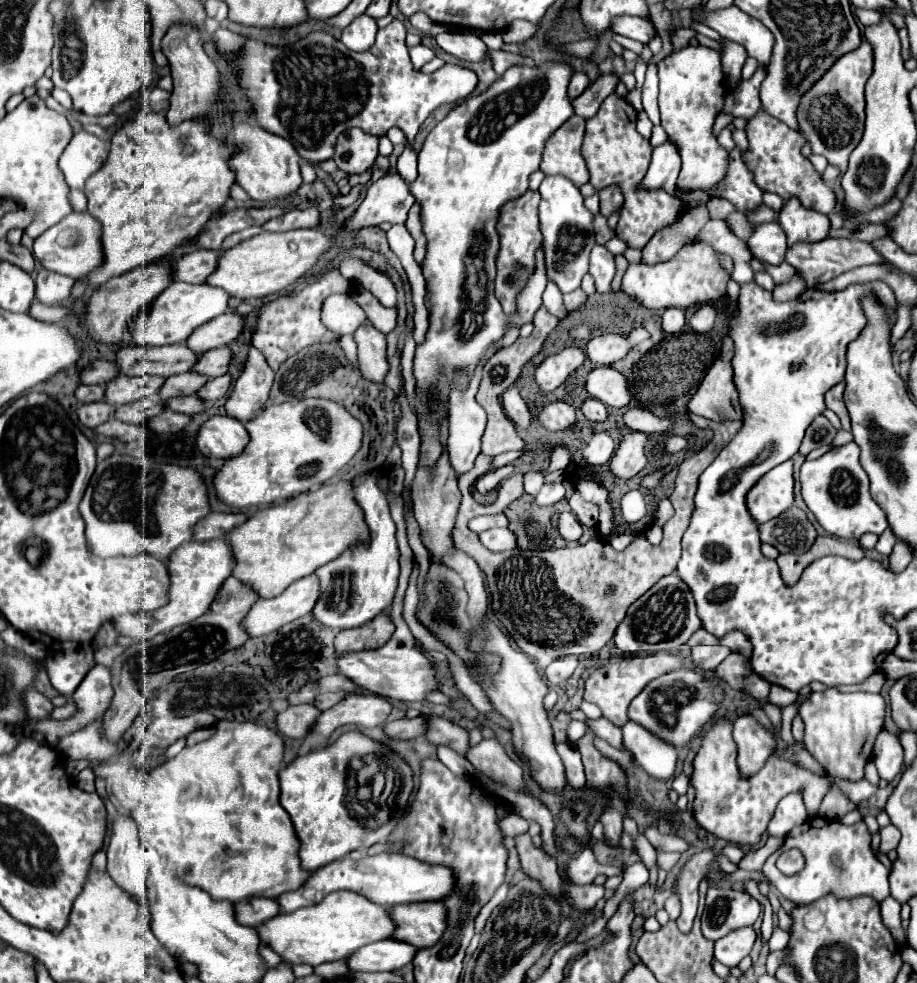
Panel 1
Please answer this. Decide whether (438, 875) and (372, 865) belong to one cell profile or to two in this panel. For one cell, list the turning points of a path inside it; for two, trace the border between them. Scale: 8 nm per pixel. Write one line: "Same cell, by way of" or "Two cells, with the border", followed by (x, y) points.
Same cell, by way of (406, 879)

